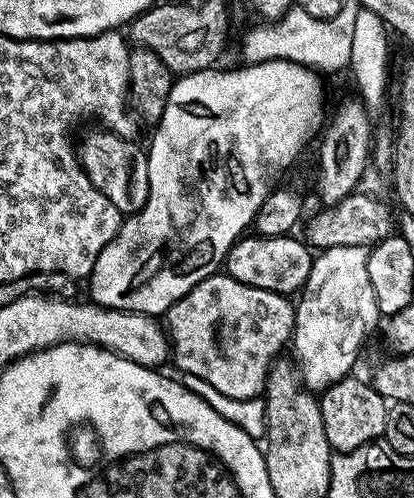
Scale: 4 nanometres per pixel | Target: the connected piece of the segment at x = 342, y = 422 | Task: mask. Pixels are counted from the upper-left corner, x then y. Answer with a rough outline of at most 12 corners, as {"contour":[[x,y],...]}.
{"contour":[[343,377],[318,400],[326,439],[349,453],[383,438],[389,402]]}

